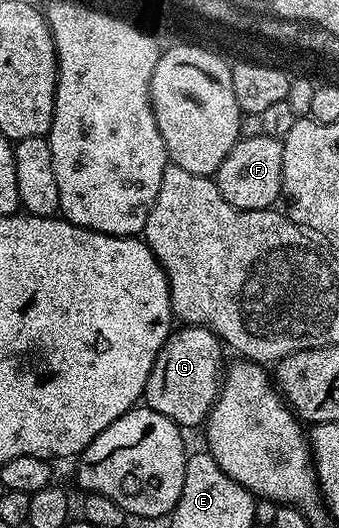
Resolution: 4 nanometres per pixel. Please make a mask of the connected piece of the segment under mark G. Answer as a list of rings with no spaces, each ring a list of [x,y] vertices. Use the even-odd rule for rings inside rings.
[[[176,326],[165,341],[165,345],[157,353],[153,361],[153,369],[149,369],[149,381],[145,381],[142,402],[157,413],[161,413],[161,417],[169,417],[169,421],[176,423],[180,429],[195,427],[198,423],[199,426],[206,424],[211,406],[219,398],[221,390],[221,376],[225,371],[223,351],[225,352],[224,344],[208,327]]]

